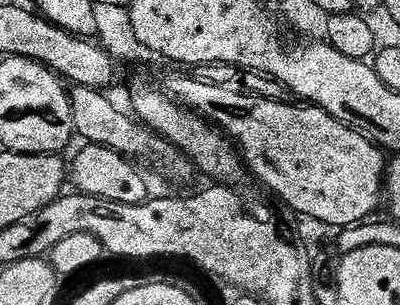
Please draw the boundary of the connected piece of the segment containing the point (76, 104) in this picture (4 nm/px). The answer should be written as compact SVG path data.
M82 84L69 88L73 131L80 139L82 136L85 144L98 144L130 158L146 156L147 159L154 160L173 180L185 180L189 175L194 175L195 169L183 153L177 151L168 140L163 139L152 128L142 124L126 109L125 113L123 109L116 108L105 95L100 88L88 88Z

